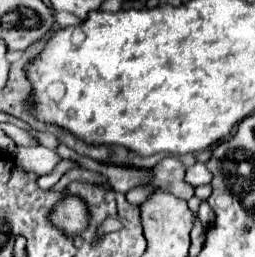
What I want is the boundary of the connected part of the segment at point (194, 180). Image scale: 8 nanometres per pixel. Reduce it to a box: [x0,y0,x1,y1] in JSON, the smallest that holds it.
[186,162,212,186]

